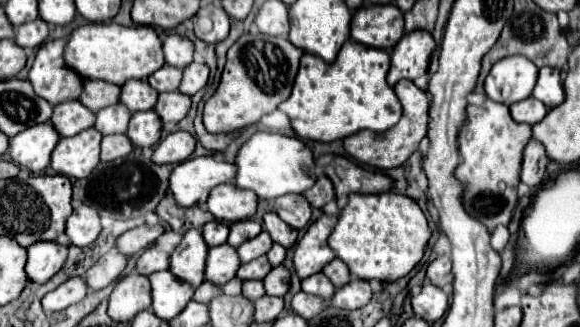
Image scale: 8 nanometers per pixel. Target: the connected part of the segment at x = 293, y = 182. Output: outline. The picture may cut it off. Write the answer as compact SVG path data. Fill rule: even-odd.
M255 131L237 151L235 165L235 185L255 191L259 199L275 199L287 193L303 193L317 179L311 149L297 137L287 137L271 131Z

